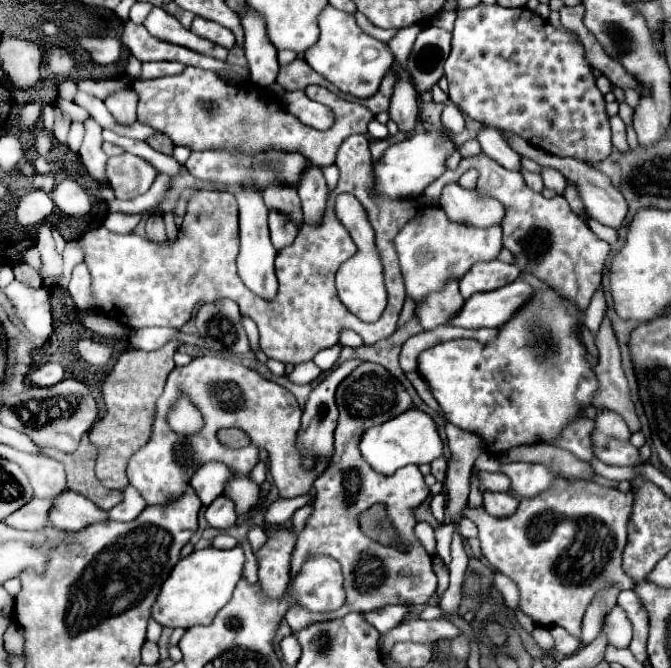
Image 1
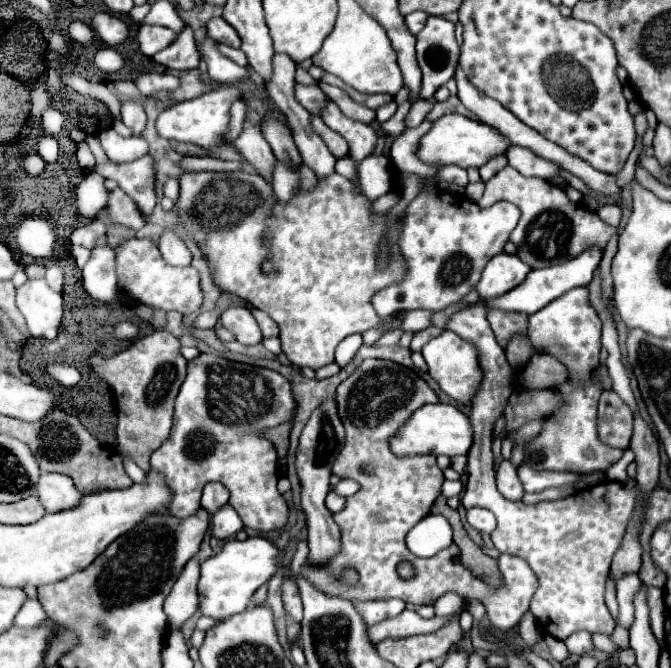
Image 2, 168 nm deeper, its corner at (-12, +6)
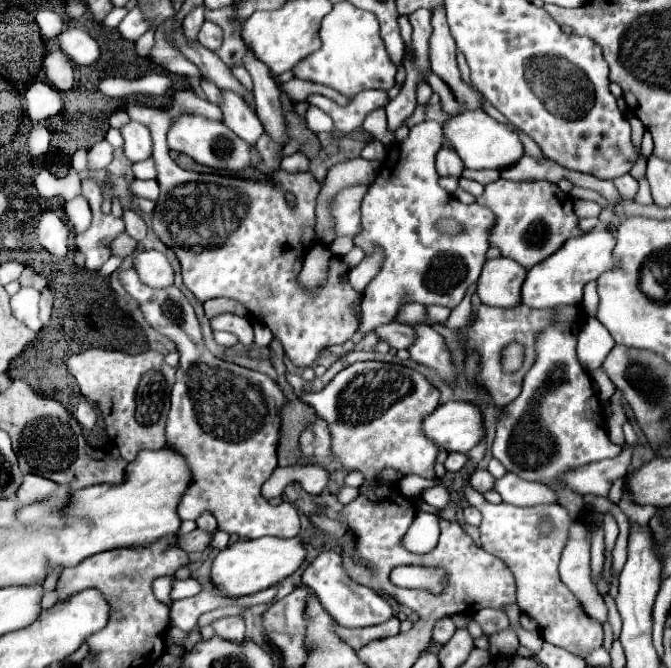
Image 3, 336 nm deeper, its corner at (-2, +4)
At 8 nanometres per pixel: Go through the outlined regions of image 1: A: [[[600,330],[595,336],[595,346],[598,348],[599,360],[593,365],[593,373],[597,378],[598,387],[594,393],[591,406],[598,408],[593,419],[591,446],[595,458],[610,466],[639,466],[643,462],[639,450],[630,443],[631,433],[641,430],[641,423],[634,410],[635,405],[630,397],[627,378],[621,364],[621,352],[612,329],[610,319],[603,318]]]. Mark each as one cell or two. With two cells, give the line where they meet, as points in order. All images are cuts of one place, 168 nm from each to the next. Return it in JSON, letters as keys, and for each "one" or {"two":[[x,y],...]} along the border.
{"A":{"two":[[598,408],[602,406],[614,411],[625,422],[630,433]]}}

